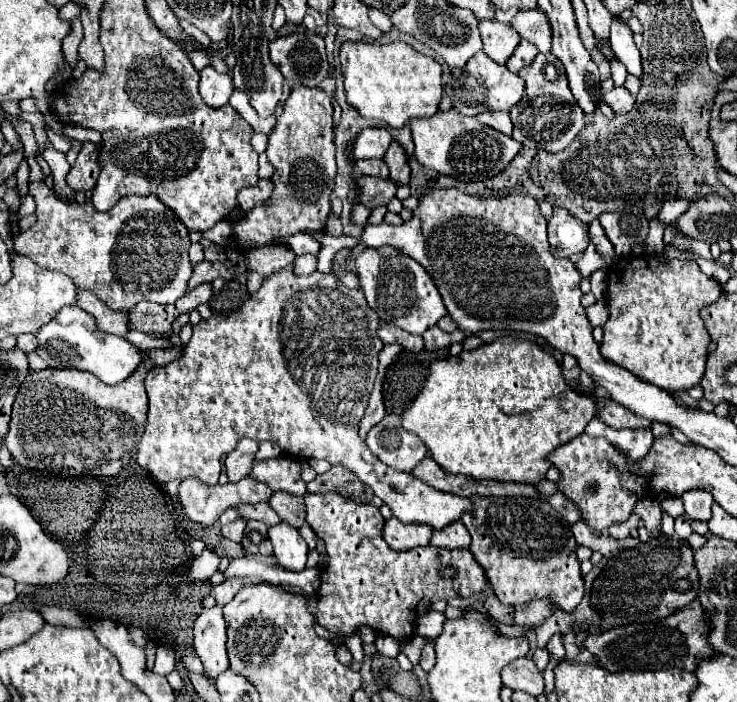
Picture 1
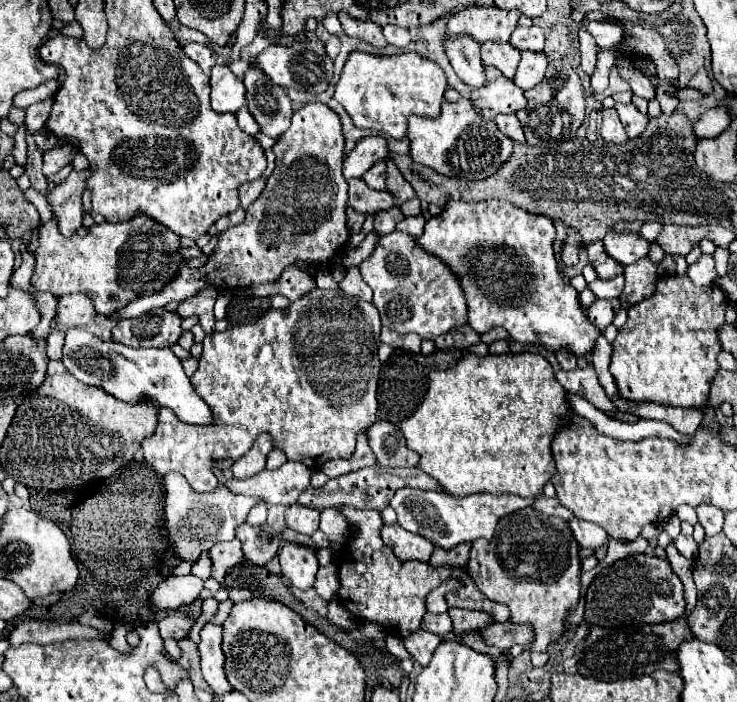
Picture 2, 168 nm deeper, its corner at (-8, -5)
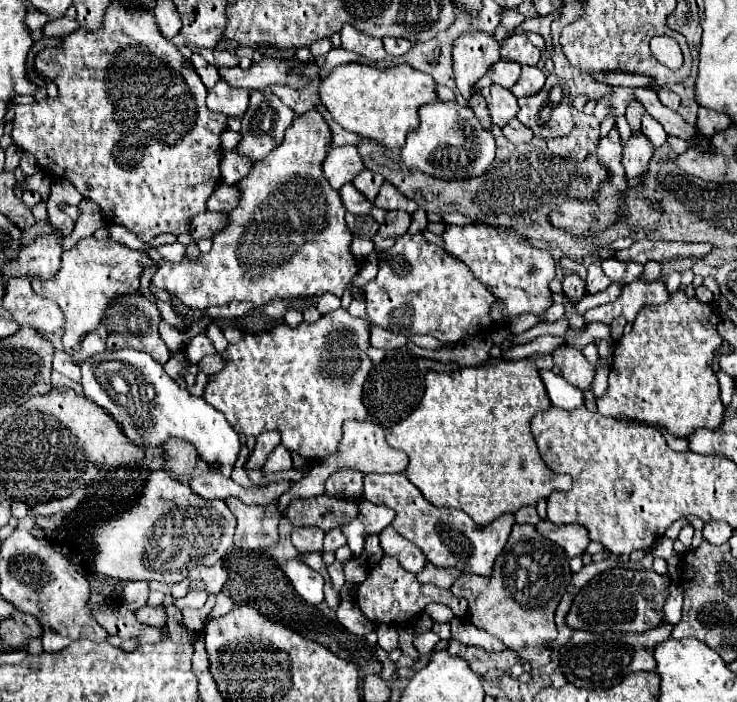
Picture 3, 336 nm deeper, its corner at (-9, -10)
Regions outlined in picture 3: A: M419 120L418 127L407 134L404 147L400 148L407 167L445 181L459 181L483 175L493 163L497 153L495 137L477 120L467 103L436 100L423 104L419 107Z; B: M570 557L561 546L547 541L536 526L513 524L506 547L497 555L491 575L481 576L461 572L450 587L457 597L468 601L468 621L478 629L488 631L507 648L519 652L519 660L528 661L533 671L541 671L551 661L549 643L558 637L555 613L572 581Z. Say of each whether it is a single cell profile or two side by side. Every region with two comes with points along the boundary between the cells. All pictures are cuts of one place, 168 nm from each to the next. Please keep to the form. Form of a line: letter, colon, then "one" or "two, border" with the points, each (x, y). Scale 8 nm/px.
A: one
B: one

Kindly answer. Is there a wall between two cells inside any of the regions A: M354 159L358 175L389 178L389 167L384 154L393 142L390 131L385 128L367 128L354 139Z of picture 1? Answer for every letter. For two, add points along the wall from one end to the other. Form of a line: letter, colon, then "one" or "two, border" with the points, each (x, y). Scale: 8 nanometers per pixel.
A: two, border (382, 158), (357, 158), (355, 160)

